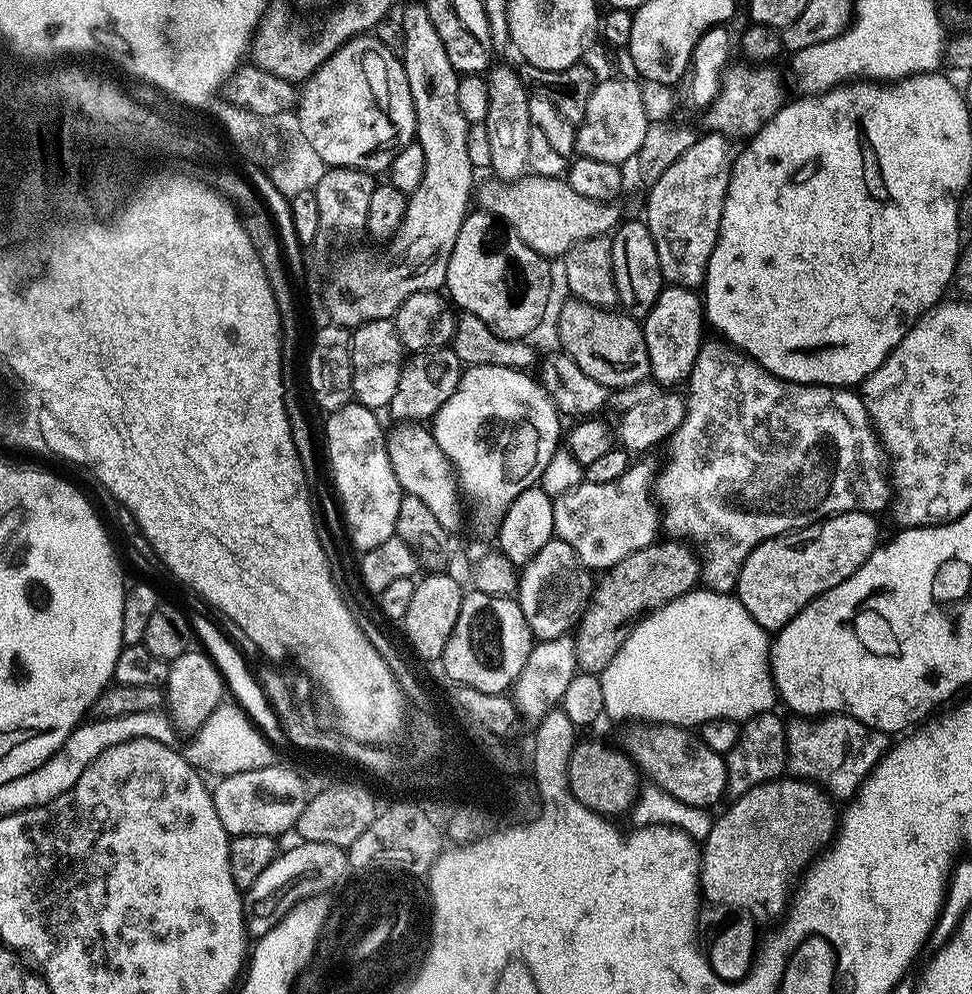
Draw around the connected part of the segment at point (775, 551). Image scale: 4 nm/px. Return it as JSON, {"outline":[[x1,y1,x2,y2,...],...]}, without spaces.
{"outline":[[842,512,839,516,827,517,807,528,797,528,794,532,785,532,783,536,771,536,764,540,744,559,740,567,740,577,734,589,740,605,760,623,761,628,783,628,814,598,838,586,838,582,850,578,850,574,854,574,867,562,881,539,876,520,875,515,867,512]]}

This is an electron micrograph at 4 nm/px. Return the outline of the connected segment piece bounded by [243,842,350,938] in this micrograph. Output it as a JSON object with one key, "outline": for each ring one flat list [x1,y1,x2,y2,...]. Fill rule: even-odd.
{"outline":[[296,842,293,848,288,848,285,852,283,849,254,881,254,886,250,886,243,893,249,933,256,938,265,936,271,928,278,926,278,922,282,922,282,918,286,918,286,914,290,914,290,910,294,910,304,900,331,893,347,872,350,872,347,851,338,846,330,846,326,842]]}

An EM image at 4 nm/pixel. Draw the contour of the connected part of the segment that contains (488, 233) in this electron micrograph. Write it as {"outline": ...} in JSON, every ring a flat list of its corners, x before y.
{"outline":[[472,210,464,217,462,230,458,230,458,242,454,242,444,282,447,295,450,300,452,295,457,309,470,315,477,315,504,340,523,340,531,337,530,334,536,327,541,327,547,296,550,294,551,270,549,261,538,255,516,233,516,229,501,222,491,211]]}

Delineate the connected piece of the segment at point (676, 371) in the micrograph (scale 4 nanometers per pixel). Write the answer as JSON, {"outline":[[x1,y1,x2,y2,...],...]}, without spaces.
{"outline":[[681,286,661,288,654,306,643,317,642,327,646,350,650,354,651,377,660,386,676,386,679,380,687,381,692,375,696,359,700,357,700,339,706,329,706,317,701,297,693,289]]}

